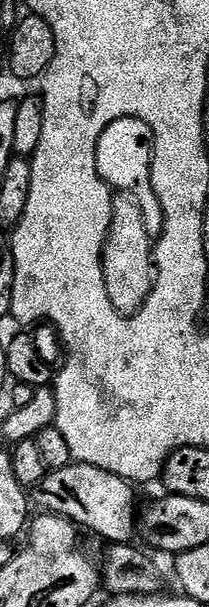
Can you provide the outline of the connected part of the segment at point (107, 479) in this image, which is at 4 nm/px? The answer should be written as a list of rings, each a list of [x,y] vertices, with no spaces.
[[[72,464],[50,471],[45,480],[34,487],[33,502],[40,511],[67,518],[84,531],[92,530],[107,544],[127,544],[137,534],[135,490],[132,483],[113,472],[105,472],[105,468]]]

